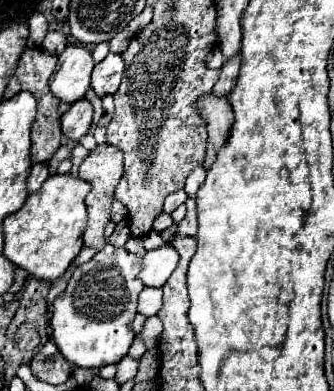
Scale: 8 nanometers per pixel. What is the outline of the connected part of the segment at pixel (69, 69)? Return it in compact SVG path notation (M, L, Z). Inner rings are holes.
M67 46L59 54L59 64L49 80L51 92L63 102L77 102L89 90L89 78L95 62L85 46Z

